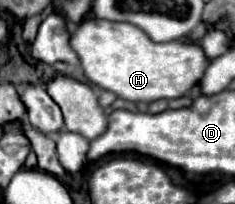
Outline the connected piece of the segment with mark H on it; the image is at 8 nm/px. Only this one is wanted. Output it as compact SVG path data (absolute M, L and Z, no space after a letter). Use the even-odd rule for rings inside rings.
M85 19L71 37L71 47L81 59L85 77L105 91L113 91L127 101L159 101L177 99L197 85L209 65L199 43L151 41L139 27L131 23L107 23L105 19Z

